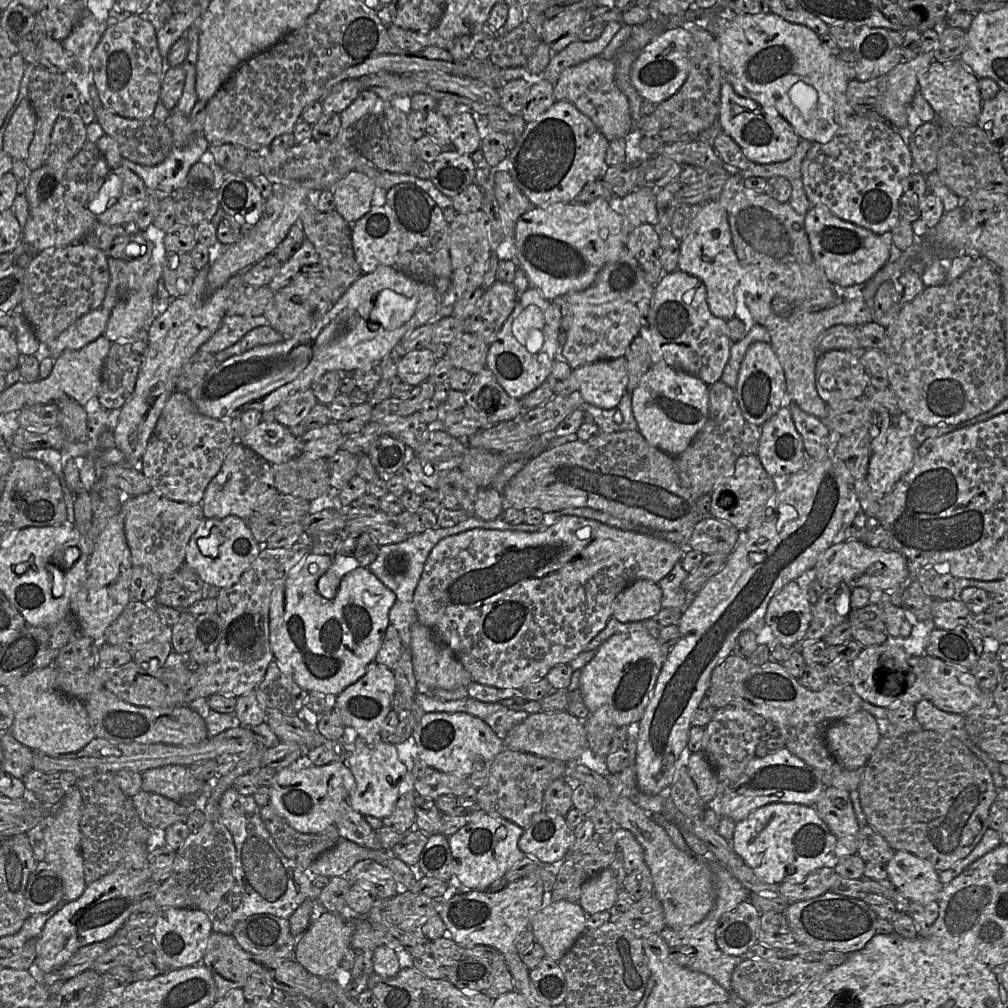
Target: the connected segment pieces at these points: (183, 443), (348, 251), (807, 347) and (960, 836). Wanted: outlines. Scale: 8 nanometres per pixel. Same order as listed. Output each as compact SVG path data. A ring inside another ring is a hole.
M175 391L164 407L138 467L149 482L151 491L172 501L201 504L210 481L220 471L235 443L230 418L215 419L201 414L187 393Z
M313 196L308 199L299 222L306 239L314 245L320 257L321 273L297 277L289 285L274 293L263 316L265 322L283 338L290 338L311 329L362 275L353 251L351 224L346 222L335 209L321 212L316 207L316 199Z
M747 191L737 195L732 206L732 231L740 264L746 274L746 282L741 289L755 324L767 329L772 345L785 374L786 402L793 402L804 412L820 420L825 420L828 405L819 396L815 383L818 338L836 325L859 327L873 322L873 312L866 305L861 287L845 286L837 282L828 272L816 250L815 233L809 225L809 218L803 217L792 203L779 203L767 193L754 196ZM775 297L783 297L798 308L789 316L779 316L771 308Z
M925 729L897 737L882 735L858 791L868 824L891 848L928 860L938 872L950 869L976 847L989 828L989 810L998 793L986 765L959 739Z

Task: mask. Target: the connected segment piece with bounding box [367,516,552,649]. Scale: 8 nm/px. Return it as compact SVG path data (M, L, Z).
M502 516L490 521L478 517L467 518L466 520L448 527L427 530L423 533L410 535L405 541L381 546L377 558L367 567L387 588L396 595L396 600L389 611L389 622L397 630L401 639L403 649L411 645L411 630L416 622L416 611L414 606L414 592L419 583L425 563L434 546L443 538L462 533L474 528L511 530L517 532L537 532L544 530L549 523L543 518L540 524L529 525L524 522L518 525L507 523Z

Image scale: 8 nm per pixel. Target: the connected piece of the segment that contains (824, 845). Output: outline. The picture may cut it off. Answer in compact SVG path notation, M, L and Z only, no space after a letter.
M772 802L736 822L732 848L767 883L800 883L831 861L836 837L814 806Z

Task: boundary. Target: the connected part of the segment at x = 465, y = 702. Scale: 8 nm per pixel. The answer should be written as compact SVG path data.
M417 693L416 703L423 712L465 712L478 717L502 740L529 715L527 712L509 709L498 702L479 701L469 695L463 699L446 701L433 698L429 693Z

